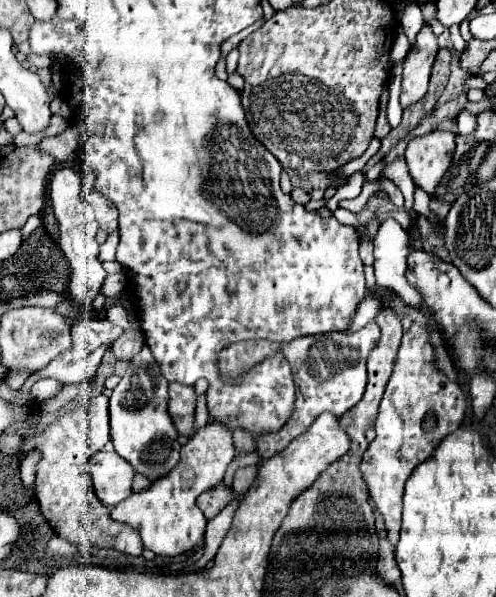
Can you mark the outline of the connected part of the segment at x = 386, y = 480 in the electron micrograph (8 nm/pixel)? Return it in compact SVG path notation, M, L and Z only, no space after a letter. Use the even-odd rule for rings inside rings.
M411 323L409 331L403 333L401 347L393 365L393 375L381 399L375 421L377 437L369 443L361 461L361 475L367 483L369 497L385 521L387 539L393 547L399 541L405 481L421 461L431 457L447 433L459 429L465 417L465 409L467 401L461 387L435 367L433 345L429 343L427 329L419 323Z

